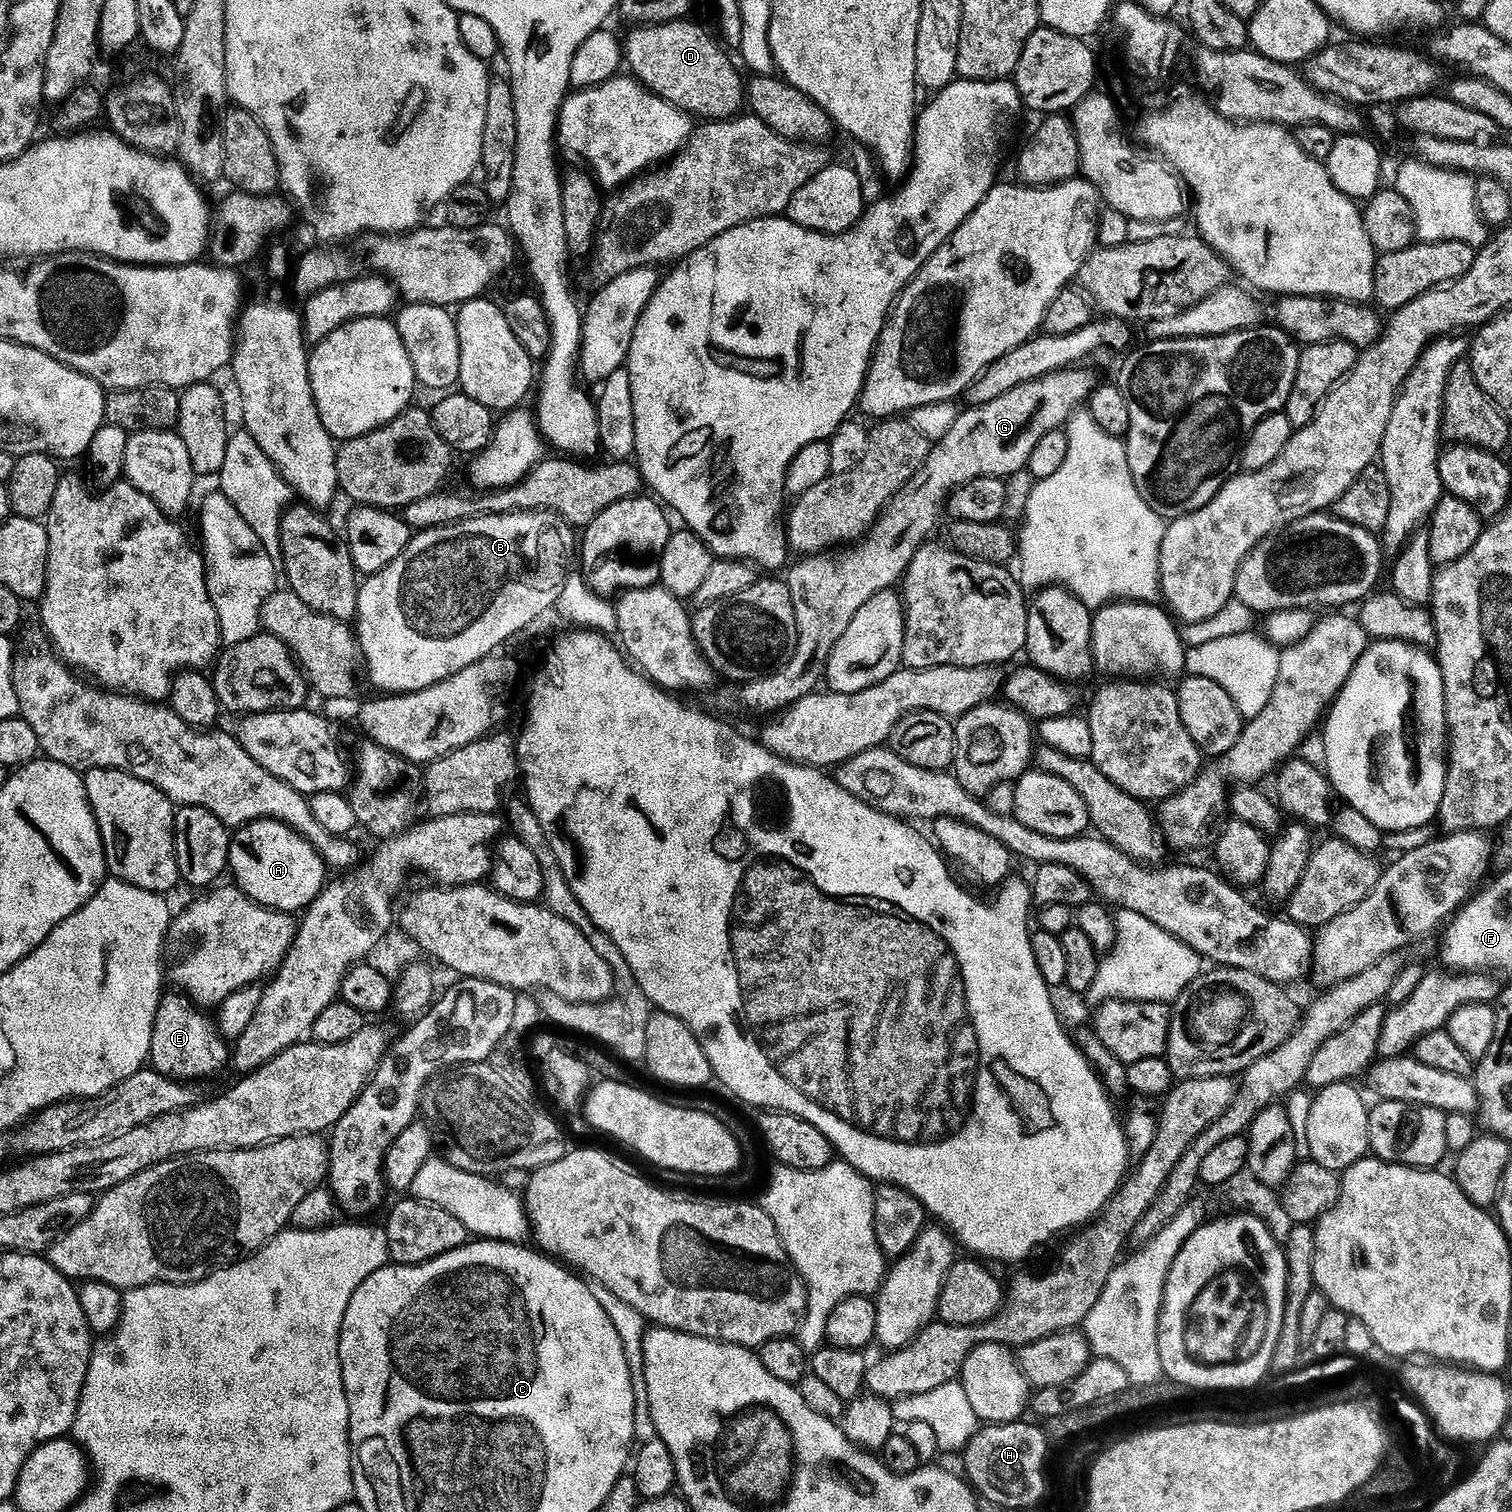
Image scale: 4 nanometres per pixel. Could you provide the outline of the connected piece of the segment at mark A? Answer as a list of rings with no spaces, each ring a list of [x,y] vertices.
[[[255,820],[246,824],[232,837],[228,855],[230,876],[233,876],[235,887],[241,888],[255,904],[278,912],[300,914],[307,910],[326,887],[324,859],[316,853],[316,848],[305,836],[299,836],[294,829],[288,828],[279,820]]]

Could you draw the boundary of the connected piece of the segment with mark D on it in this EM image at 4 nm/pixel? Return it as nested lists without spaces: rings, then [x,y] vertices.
[[[691,19],[672,20],[668,24],[646,24],[633,27],[632,33],[622,44],[622,56],[632,67],[631,75],[639,80],[645,88],[651,89],[663,97],[668,103],[676,105],[679,109],[698,110],[713,115],[713,119],[727,120],[735,117],[746,104],[746,80],[740,77],[741,69],[732,65],[729,53],[722,47],[721,41],[716,40],[700,24],[691,24]]]

